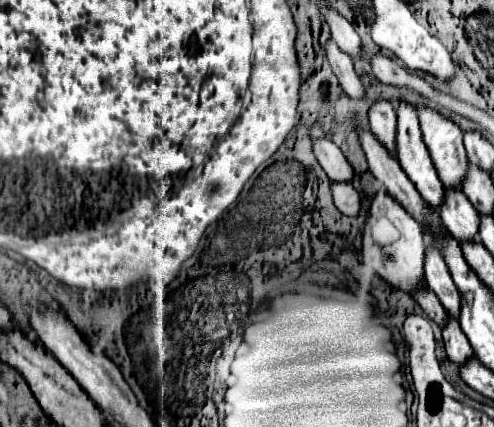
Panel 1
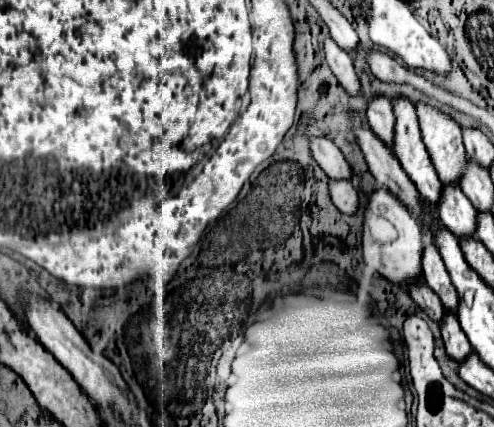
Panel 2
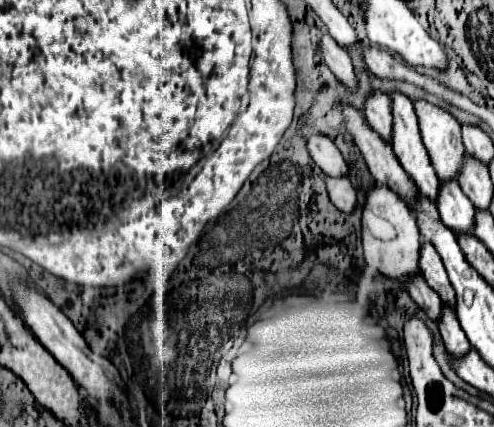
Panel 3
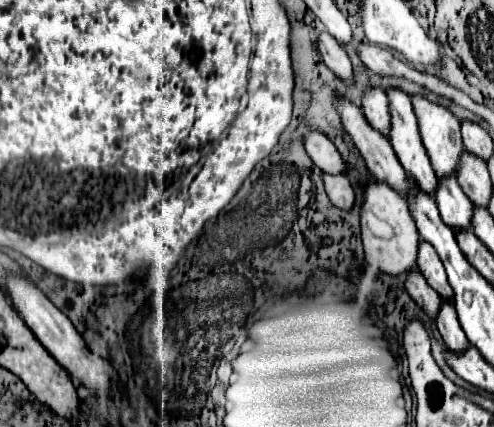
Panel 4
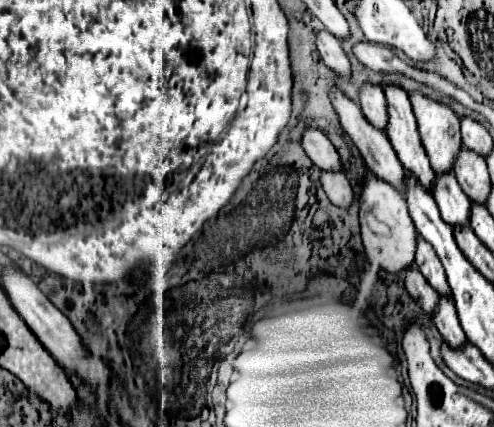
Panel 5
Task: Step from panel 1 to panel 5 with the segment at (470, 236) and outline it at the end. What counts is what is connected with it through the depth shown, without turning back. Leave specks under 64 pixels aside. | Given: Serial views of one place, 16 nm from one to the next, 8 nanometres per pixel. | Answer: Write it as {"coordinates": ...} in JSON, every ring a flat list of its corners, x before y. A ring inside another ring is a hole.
{"coordinates":[[438,176,436,178,436,196,434,196,440,216,448,226,470,226,470,208,472,202,462,192,456,178,450,176]]}

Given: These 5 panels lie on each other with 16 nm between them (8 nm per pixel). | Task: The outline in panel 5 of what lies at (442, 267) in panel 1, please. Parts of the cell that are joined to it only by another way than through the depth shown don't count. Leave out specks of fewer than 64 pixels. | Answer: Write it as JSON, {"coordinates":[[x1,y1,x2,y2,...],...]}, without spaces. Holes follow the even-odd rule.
{"coordinates":[[420,238,418,250,416,250,416,268,424,274,424,278,428,280,428,284,438,294,452,296,452,290,450,290,450,286,446,282,446,274,444,274,444,268,442,268,442,262,436,256,434,248,424,238]]}

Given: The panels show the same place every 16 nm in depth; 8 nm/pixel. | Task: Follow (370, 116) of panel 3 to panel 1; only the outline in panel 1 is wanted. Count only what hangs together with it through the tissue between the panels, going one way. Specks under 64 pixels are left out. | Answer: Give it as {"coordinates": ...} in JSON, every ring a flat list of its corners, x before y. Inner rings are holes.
{"coordinates":[[376,102,370,108,370,132,374,134,374,138,388,150,388,154,392,158,396,156,396,110,390,102]]}

